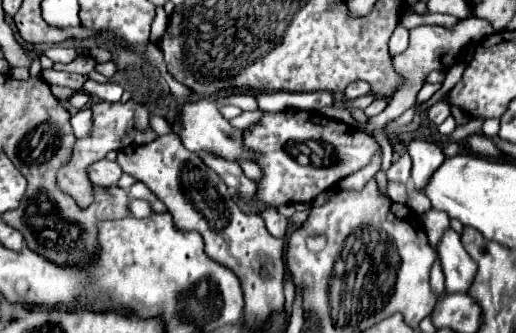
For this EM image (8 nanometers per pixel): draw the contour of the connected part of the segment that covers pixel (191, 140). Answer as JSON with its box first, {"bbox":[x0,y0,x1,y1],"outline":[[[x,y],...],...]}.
{"bbox":[178,98,252,160],"outline":[[[200,98],[200,100],[188,100],[182,108],[180,108],[180,132],[178,132],[182,144],[192,150],[208,150],[216,156],[228,158],[228,160],[236,160],[236,158],[246,158],[250,160],[252,154],[246,152],[242,148],[242,130],[234,130],[228,120],[222,118],[222,114],[218,112],[216,102],[212,102],[210,98]]]}

